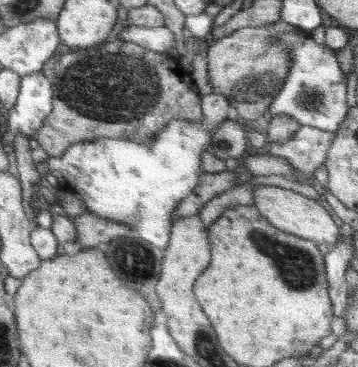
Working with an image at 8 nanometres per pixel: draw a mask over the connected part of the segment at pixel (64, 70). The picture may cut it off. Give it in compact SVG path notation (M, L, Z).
M122 40L84 50L62 50L57 57L54 78L54 110L34 135L42 149L50 156L62 156L77 143L98 141L100 138L126 138L150 144L156 134L172 120L186 120L200 124L204 120L203 97L192 81L191 74L168 55L156 54L152 49Z

